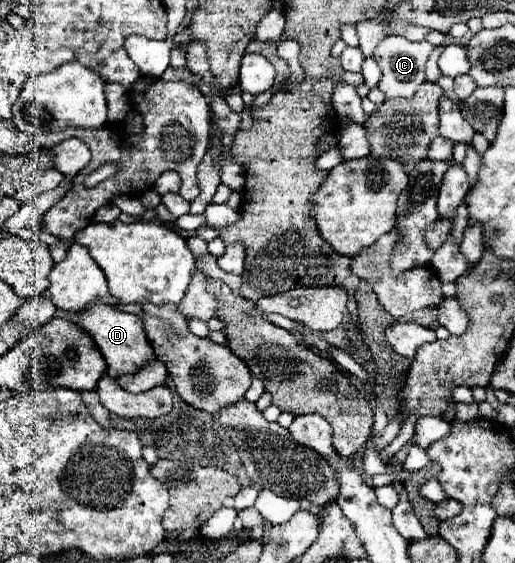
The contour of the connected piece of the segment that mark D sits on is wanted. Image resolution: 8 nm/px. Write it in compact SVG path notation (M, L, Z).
M95 302L95 306L87 306L87 310L73 314L71 322L77 324L79 328L83 328L93 338L93 342L97 344L99 352L103 354L103 358L109 366L107 376L111 376L111 378L117 378L123 374L135 374L143 366L143 362L147 362L155 356L153 348L145 336L143 320L135 314L121 312L111 304Z

